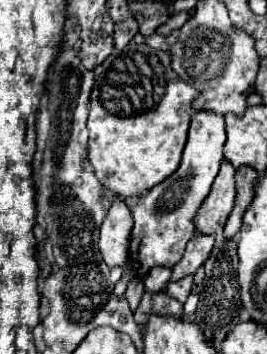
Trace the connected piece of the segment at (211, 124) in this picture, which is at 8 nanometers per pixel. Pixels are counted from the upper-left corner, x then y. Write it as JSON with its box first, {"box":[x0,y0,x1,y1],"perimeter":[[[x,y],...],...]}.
{"box":[124,111,226,279],"perimeter":[[[196,111],[192,115],[188,141],[184,147],[180,167],[162,183],[152,187],[142,197],[128,197],[124,203],[128,205],[134,225],[130,231],[130,265],[138,279],[146,277],[152,267],[168,267],[172,269],[180,259],[188,245],[188,241],[196,235],[194,215],[198,213],[202,201],[208,197],[210,187],[218,175],[220,163],[224,159],[222,147],[226,141],[224,117],[212,111]]]}

